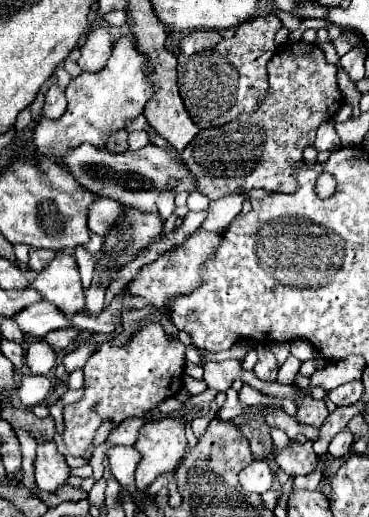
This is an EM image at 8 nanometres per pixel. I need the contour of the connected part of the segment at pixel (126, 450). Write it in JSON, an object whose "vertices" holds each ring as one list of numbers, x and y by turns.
{"vertices":[[112,447,108,449,108,461,110,461,110,471,118,479,122,487,128,489,130,497,134,501,140,501,146,497,146,491,136,491,134,487,134,471,140,461,140,453,134,447]]}

